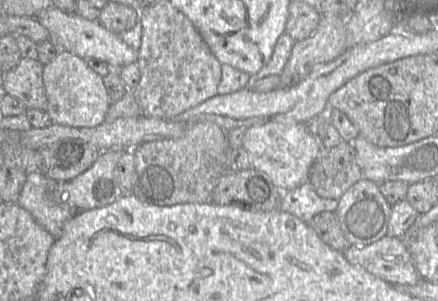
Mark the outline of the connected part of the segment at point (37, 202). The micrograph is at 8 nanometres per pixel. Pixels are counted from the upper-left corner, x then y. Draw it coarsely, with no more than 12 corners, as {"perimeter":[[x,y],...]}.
{"perimeter":[[28,174],[17,204],[55,239],[79,211],[51,198],[54,181]]}

